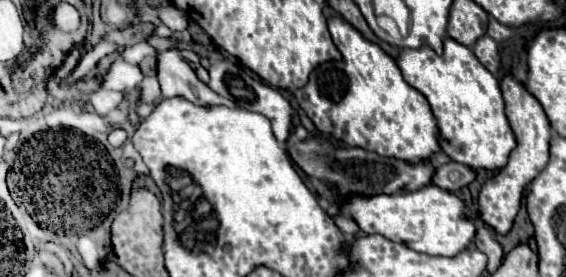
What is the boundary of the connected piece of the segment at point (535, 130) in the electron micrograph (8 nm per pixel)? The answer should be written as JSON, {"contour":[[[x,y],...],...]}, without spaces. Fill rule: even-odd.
{"contour":[[[506,76],[502,80],[502,94],[506,102],[506,116],[512,126],[512,132],[516,136],[516,148],[510,152],[508,164],[488,178],[478,194],[478,214],[472,214],[470,218],[482,220],[486,226],[496,230],[496,234],[508,234],[514,226],[514,218],[520,210],[522,196],[526,186],[542,172],[542,168],[548,162],[548,148],[550,148],[550,122],[540,106],[540,102],[512,76]]]}

